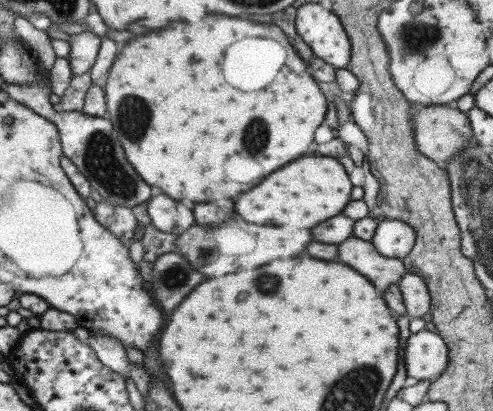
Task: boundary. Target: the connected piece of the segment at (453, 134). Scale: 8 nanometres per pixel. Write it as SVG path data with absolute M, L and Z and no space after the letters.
M419 106L412 112L412 127L415 129L416 147L444 169L450 158L460 154L464 148L475 142L468 115L456 108L440 106Z

